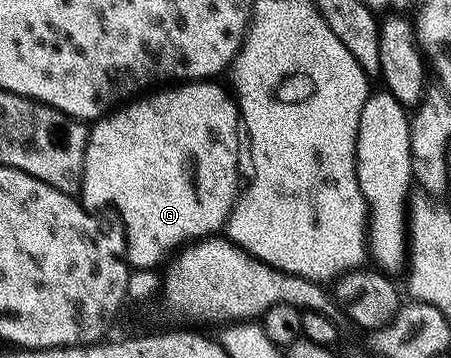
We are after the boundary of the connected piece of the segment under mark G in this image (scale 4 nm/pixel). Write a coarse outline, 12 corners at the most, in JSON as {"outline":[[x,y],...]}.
{"outline":[[215,80],[156,89],[90,127],[81,201],[127,260],[222,231],[241,119]]}

